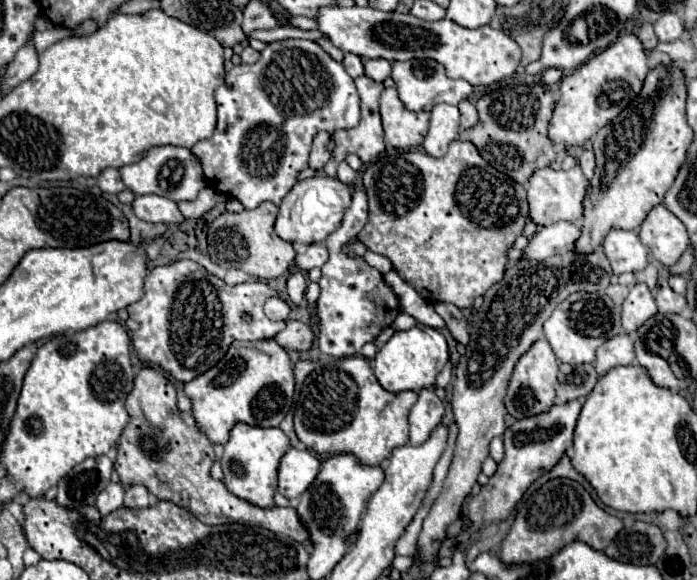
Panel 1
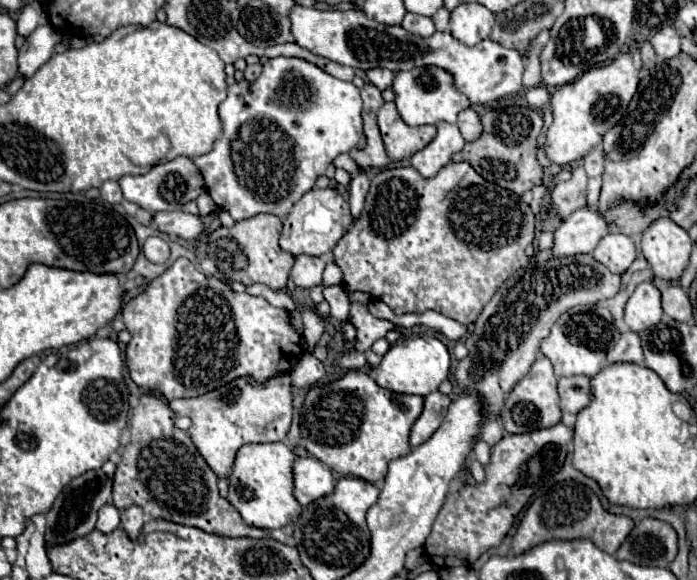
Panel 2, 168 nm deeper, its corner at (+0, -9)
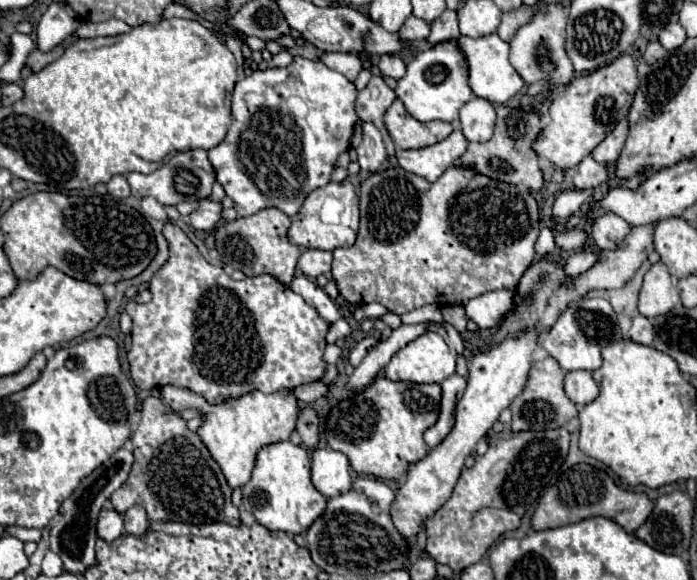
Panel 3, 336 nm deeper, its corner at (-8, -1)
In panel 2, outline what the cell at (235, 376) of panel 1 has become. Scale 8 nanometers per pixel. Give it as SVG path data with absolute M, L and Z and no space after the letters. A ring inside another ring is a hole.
M276 375L264 385L252 383L250 379L236 379L228 387L210 391L194 399L172 399L168 407L184 417L192 419L190 437L210 469L220 477L232 475L236 453L248 443L270 443L282 441L292 423L292 385L290 375Z

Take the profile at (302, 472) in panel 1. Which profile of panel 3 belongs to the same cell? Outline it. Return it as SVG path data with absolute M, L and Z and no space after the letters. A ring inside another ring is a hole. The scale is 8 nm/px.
M316 449L312 453L312 485L324 497L346 493L352 485L348 457L334 449Z

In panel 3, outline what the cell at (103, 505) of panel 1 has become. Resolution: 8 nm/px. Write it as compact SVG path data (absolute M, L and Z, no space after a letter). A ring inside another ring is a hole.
M110 505L106 509L102 509L102 513L98 517L98 537L104 541L114 541L116 537L122 535L122 529L124 529L122 513L118 513Z

